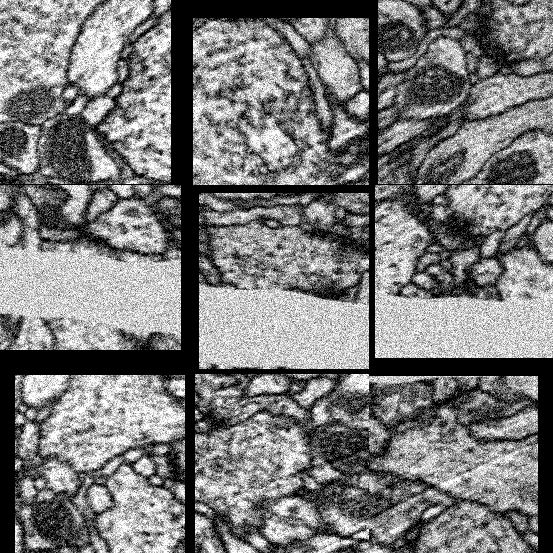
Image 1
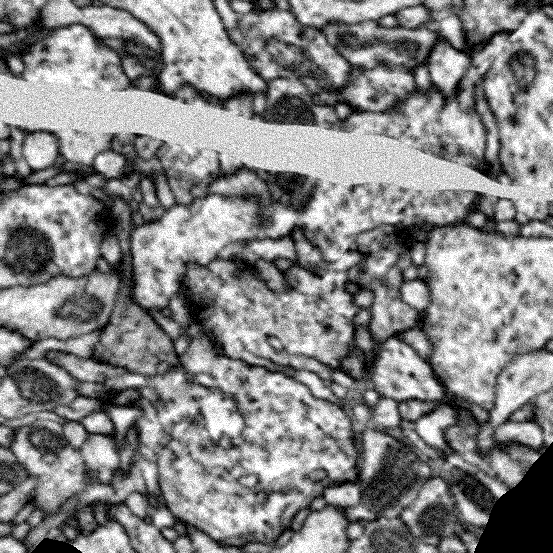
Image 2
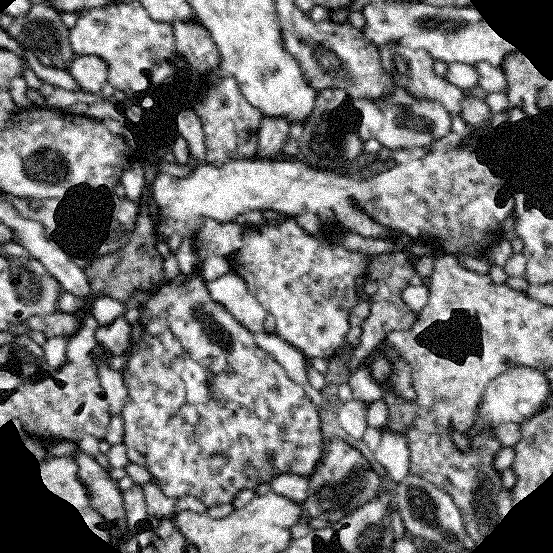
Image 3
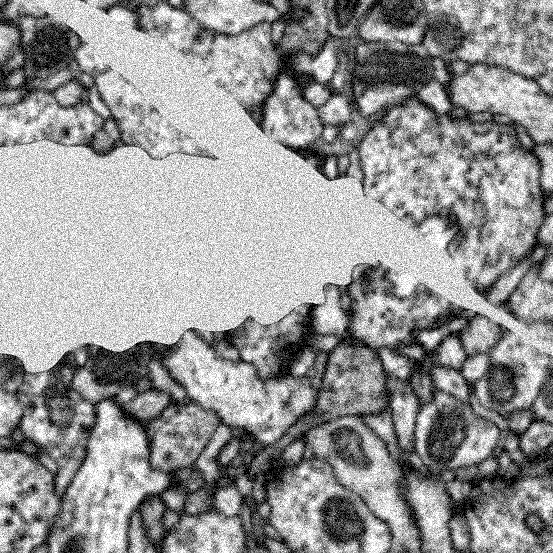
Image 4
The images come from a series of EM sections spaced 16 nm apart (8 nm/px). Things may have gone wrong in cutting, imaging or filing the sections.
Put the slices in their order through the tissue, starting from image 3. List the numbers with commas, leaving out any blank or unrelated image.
3, 4, 2, 1

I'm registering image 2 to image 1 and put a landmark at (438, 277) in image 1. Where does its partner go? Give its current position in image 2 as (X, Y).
(152, 189)

